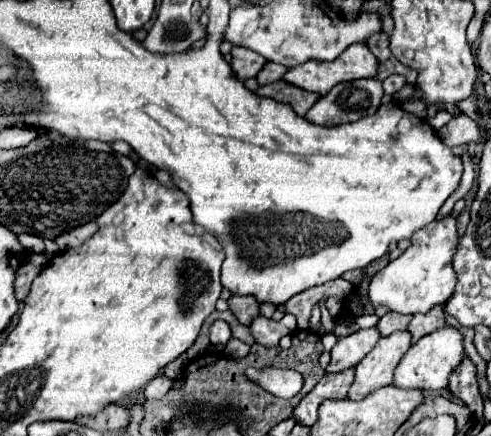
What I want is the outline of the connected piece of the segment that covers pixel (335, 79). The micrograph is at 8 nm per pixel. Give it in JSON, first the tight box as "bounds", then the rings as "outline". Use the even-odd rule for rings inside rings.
{"bounds":[283,43,377,95],"outline":[[[353,43],[335,61],[307,61],[289,69],[283,75],[283,81],[317,95],[325,95],[337,83],[375,77],[375,73],[377,57],[365,43]]]}

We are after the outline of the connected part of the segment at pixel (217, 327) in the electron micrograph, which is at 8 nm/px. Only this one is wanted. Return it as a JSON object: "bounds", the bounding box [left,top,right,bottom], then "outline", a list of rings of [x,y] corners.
{"bounds":[211,319,231,345],"outline":[[[217,319],[213,325],[211,325],[211,343],[213,345],[217,345],[217,343],[227,343],[229,339],[231,339],[231,329],[229,329],[229,325],[225,323],[225,321],[221,321],[221,319]]]}

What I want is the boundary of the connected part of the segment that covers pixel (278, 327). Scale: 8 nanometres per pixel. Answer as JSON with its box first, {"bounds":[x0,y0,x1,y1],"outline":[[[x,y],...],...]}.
{"bounds":[249,313,297,347],"outline":[[[287,313],[281,321],[273,321],[273,319],[258,316],[249,329],[251,329],[257,343],[267,341],[267,343],[261,343],[261,345],[273,347],[273,345],[279,343],[281,337],[291,335],[295,331],[295,327],[297,327],[295,317],[291,313]]]}

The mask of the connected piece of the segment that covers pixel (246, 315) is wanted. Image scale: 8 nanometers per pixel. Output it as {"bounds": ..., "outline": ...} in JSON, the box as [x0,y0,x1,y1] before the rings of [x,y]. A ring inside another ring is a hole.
{"bounds":[229,295,259,327],"outline":[[[231,295],[229,297],[229,311],[237,317],[237,321],[245,327],[251,325],[251,321],[259,315],[259,303],[253,297],[239,297]]]}

